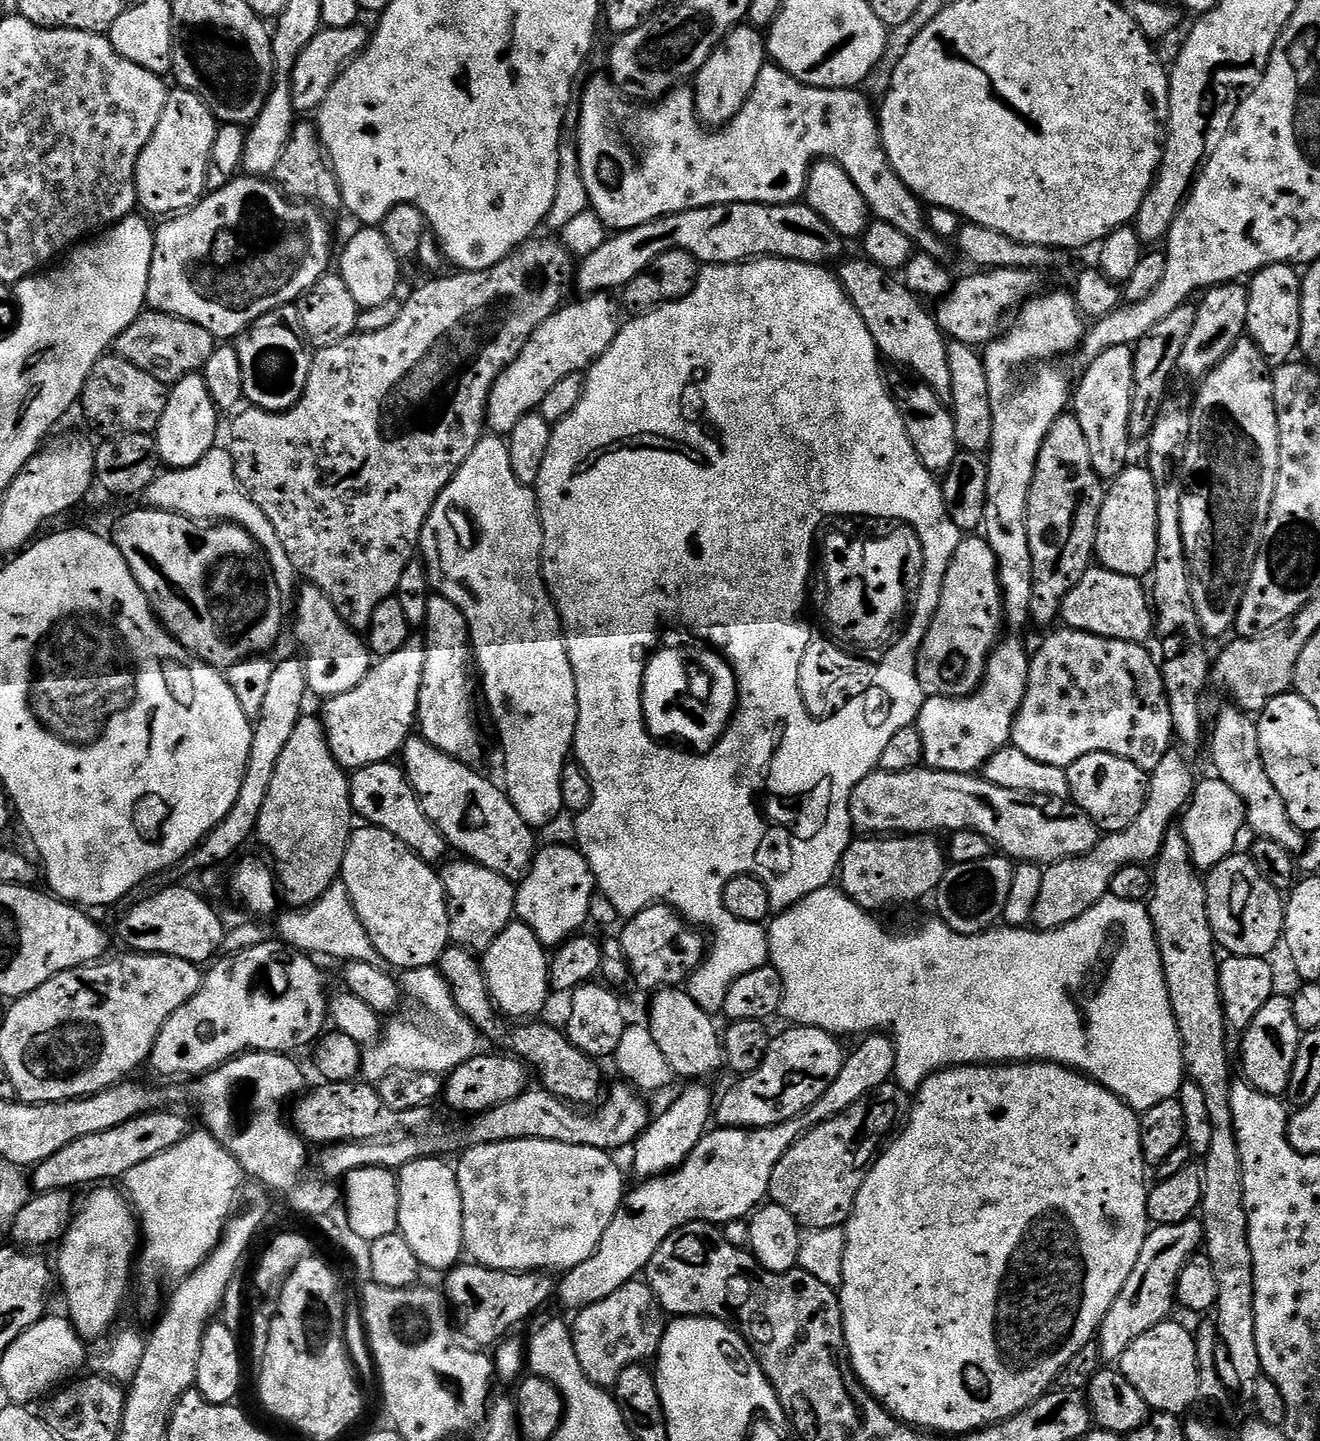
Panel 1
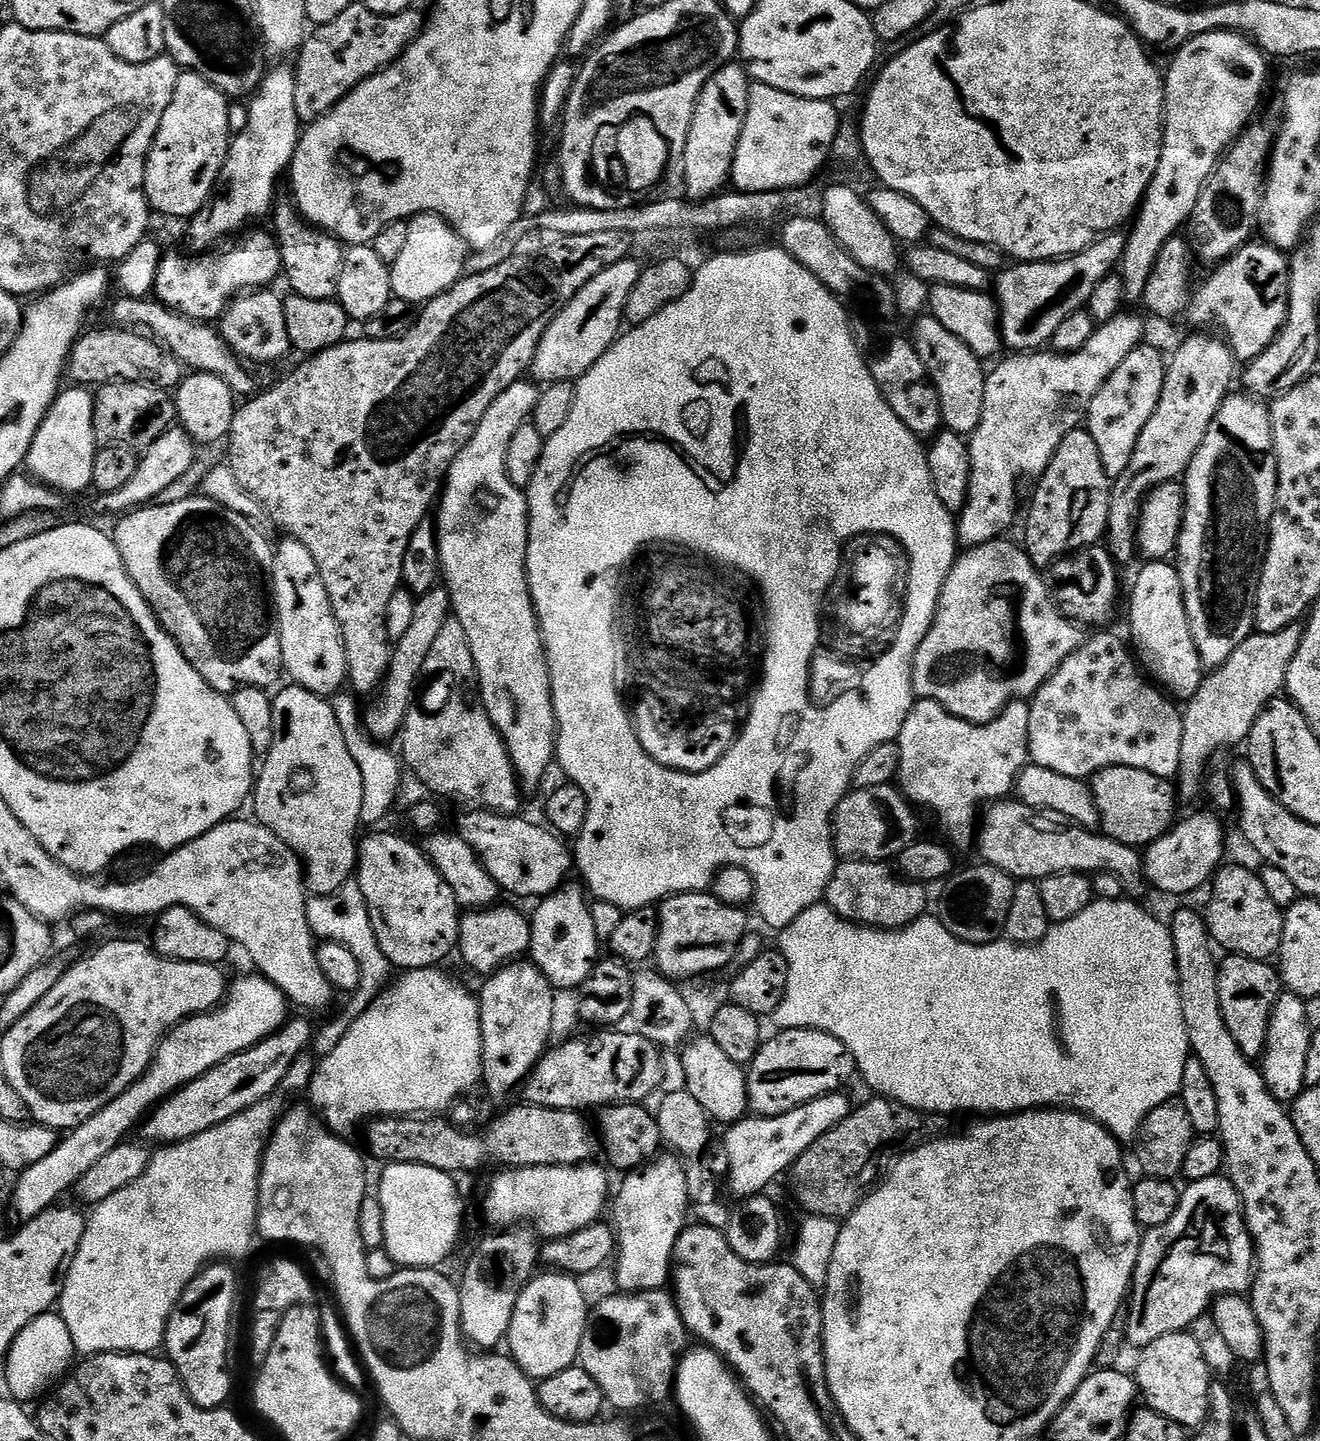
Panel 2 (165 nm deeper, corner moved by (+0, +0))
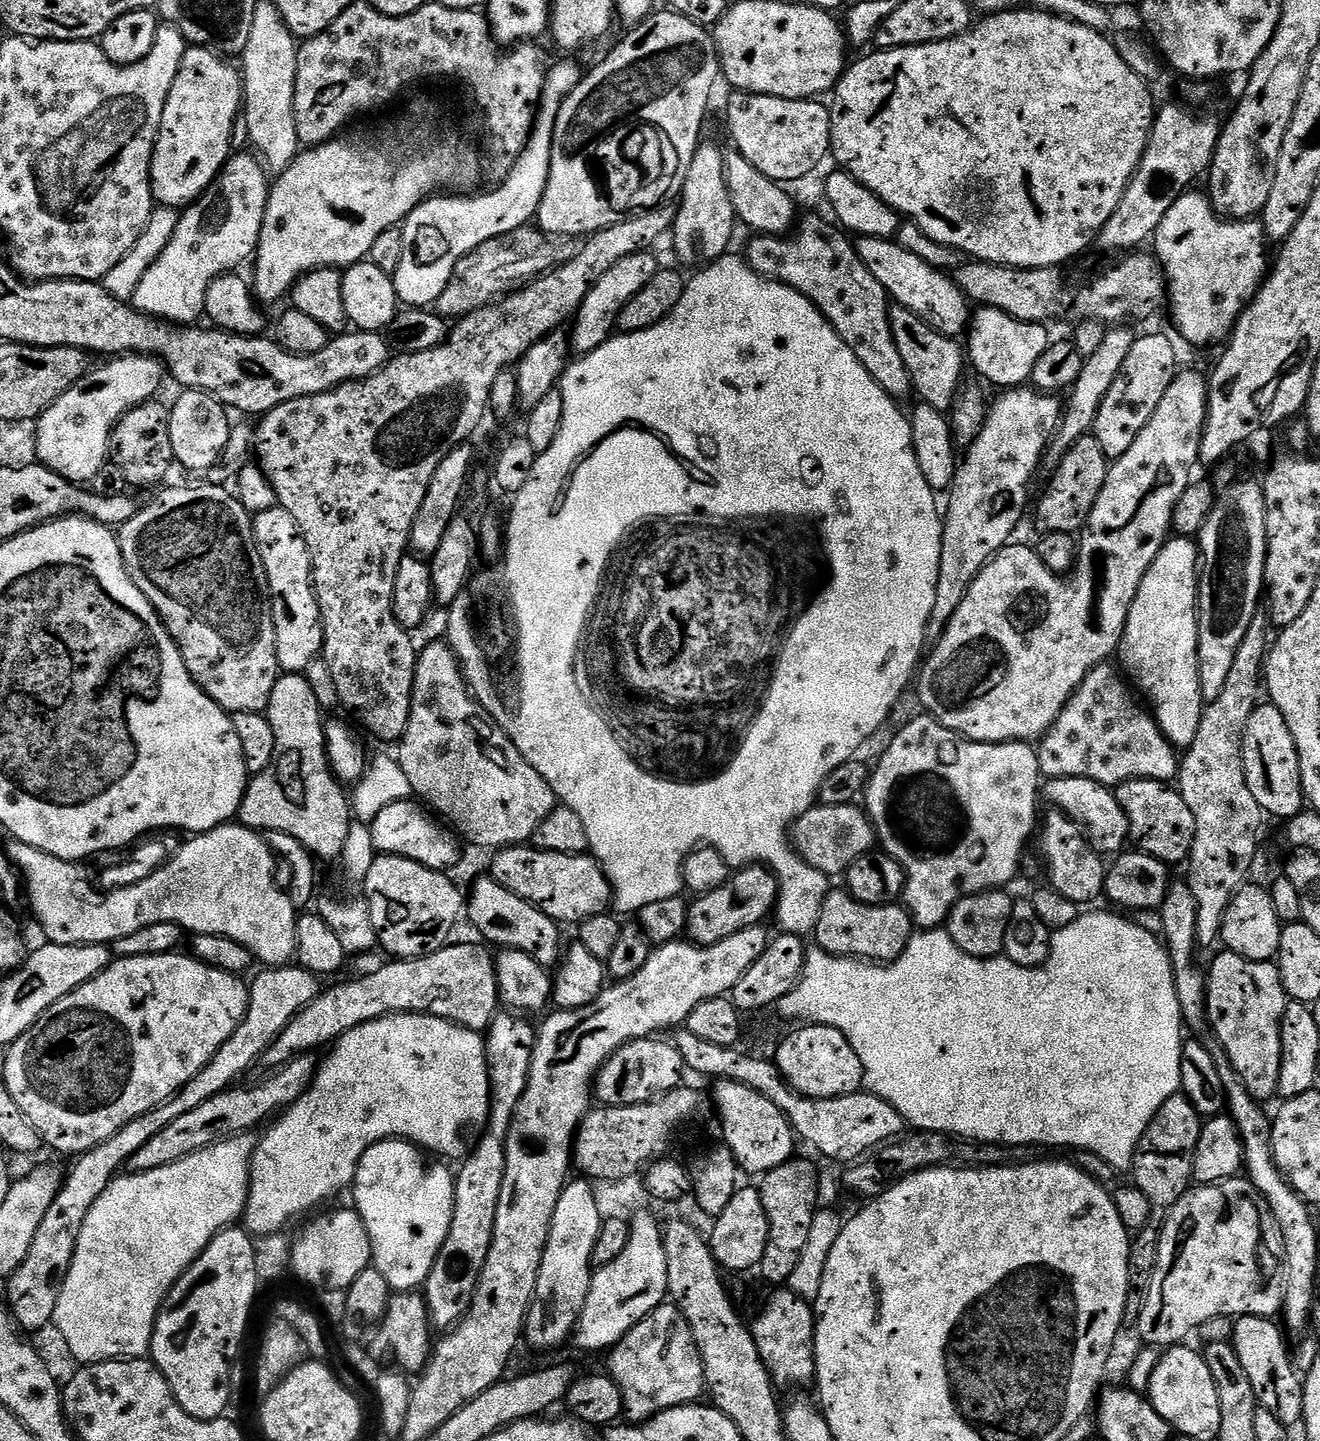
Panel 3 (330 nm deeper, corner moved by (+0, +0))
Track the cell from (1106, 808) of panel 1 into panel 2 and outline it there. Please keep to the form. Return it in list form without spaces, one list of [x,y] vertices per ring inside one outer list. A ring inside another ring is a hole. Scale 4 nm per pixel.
[[[1110,766],[1090,777],[1090,787],[1104,835],[1131,848],[1147,849],[1149,844],[1166,835],[1177,819],[1178,792],[1173,781],[1158,778],[1158,774],[1150,774],[1150,770]]]

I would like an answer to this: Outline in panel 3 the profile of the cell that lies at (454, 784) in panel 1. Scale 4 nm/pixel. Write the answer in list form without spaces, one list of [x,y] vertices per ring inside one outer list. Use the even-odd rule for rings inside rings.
[[[517,846],[515,848],[501,848],[495,853],[492,860],[490,875],[510,894],[518,894],[526,902],[537,905],[543,910],[551,920],[559,922],[561,925],[579,925],[580,921],[586,918],[594,918],[598,914],[608,912],[614,900],[612,884],[606,878],[604,869],[599,862],[591,855],[575,856],[574,854],[554,854],[553,852],[543,852],[531,846]]]

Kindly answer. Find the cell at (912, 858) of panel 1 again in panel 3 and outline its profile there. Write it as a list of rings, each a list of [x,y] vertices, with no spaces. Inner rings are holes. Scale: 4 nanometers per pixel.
[[[832,890],[822,902],[822,914],[818,914],[814,944],[823,952],[835,956],[851,956],[869,962],[891,962],[903,954],[913,934],[912,915],[899,903],[866,906],[866,902],[858,902],[847,890]]]

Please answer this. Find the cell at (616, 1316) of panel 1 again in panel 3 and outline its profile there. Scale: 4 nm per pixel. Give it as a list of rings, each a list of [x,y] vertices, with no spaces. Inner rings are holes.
[[[671,1302],[650,1310],[650,1314],[635,1324],[607,1356],[606,1372],[622,1394],[623,1415],[627,1423],[645,1424],[662,1410],[695,1404],[705,1395],[702,1358],[698,1354],[698,1346],[694,1346],[694,1334],[690,1334],[686,1318],[682,1318]]]

